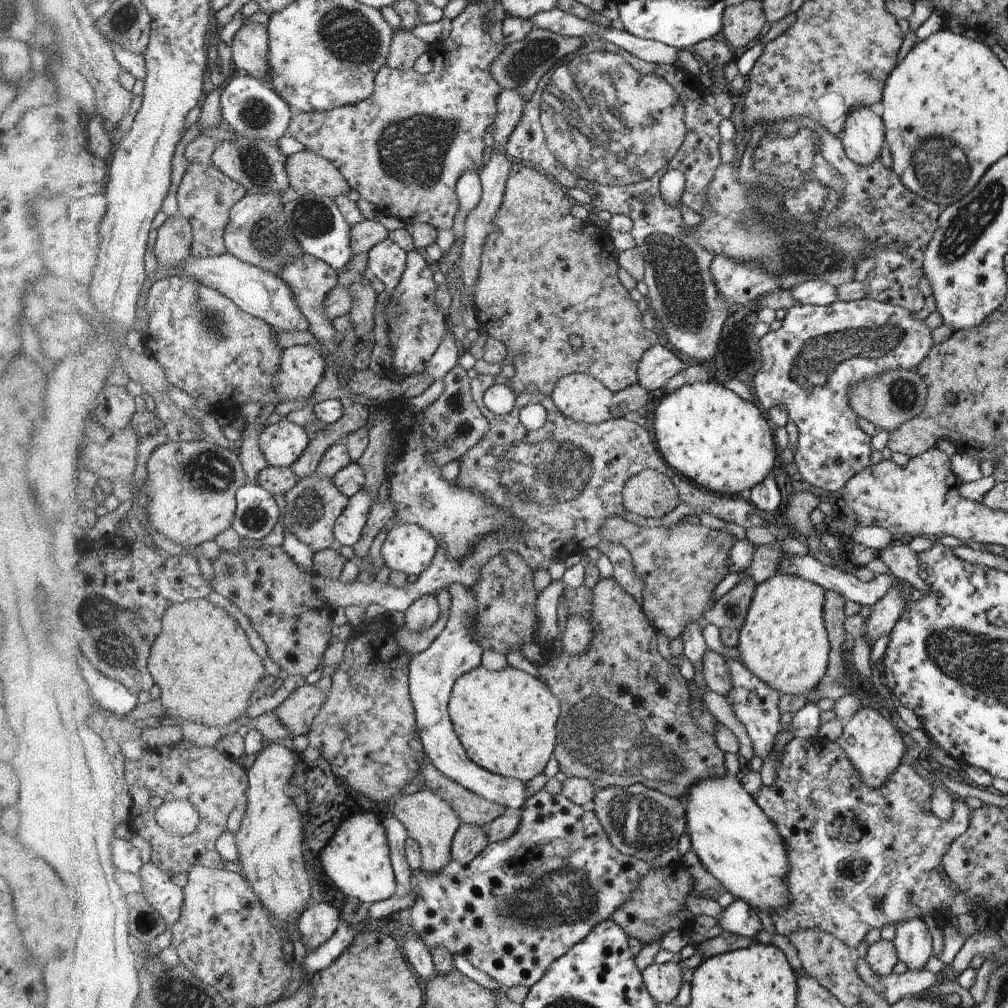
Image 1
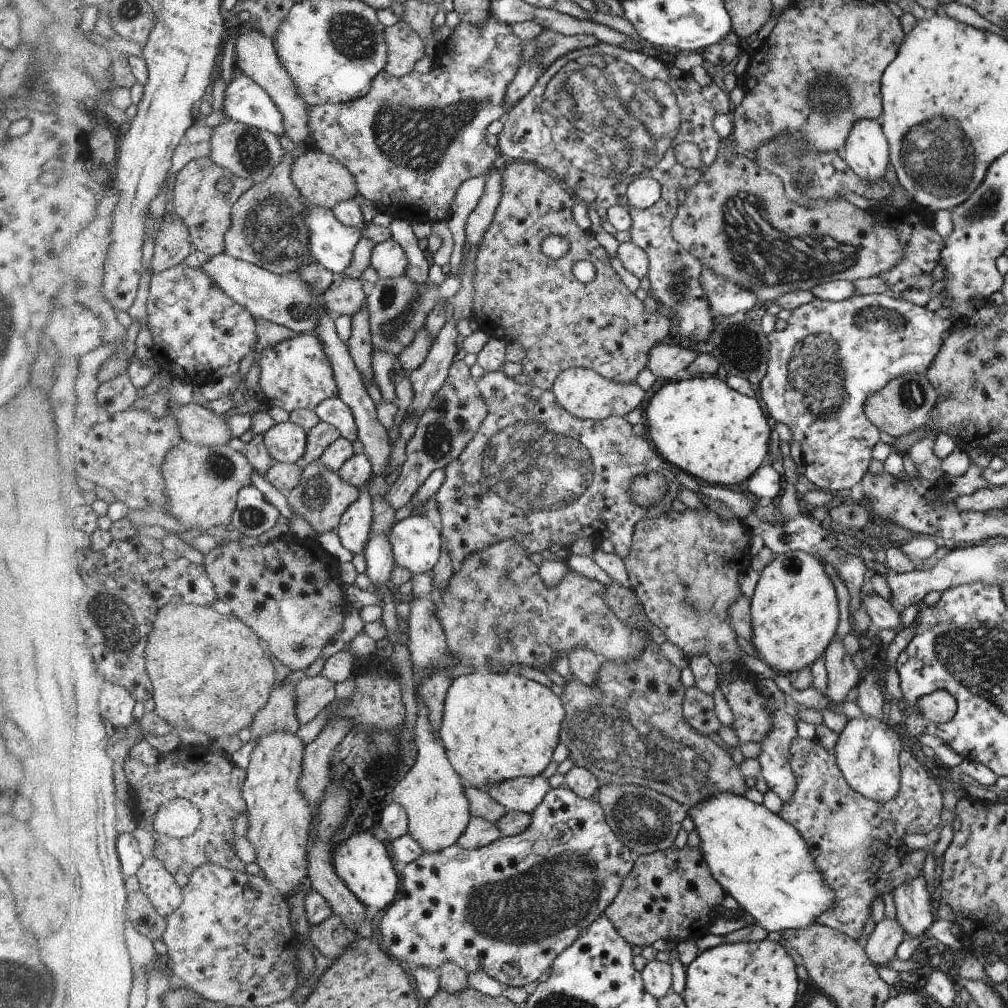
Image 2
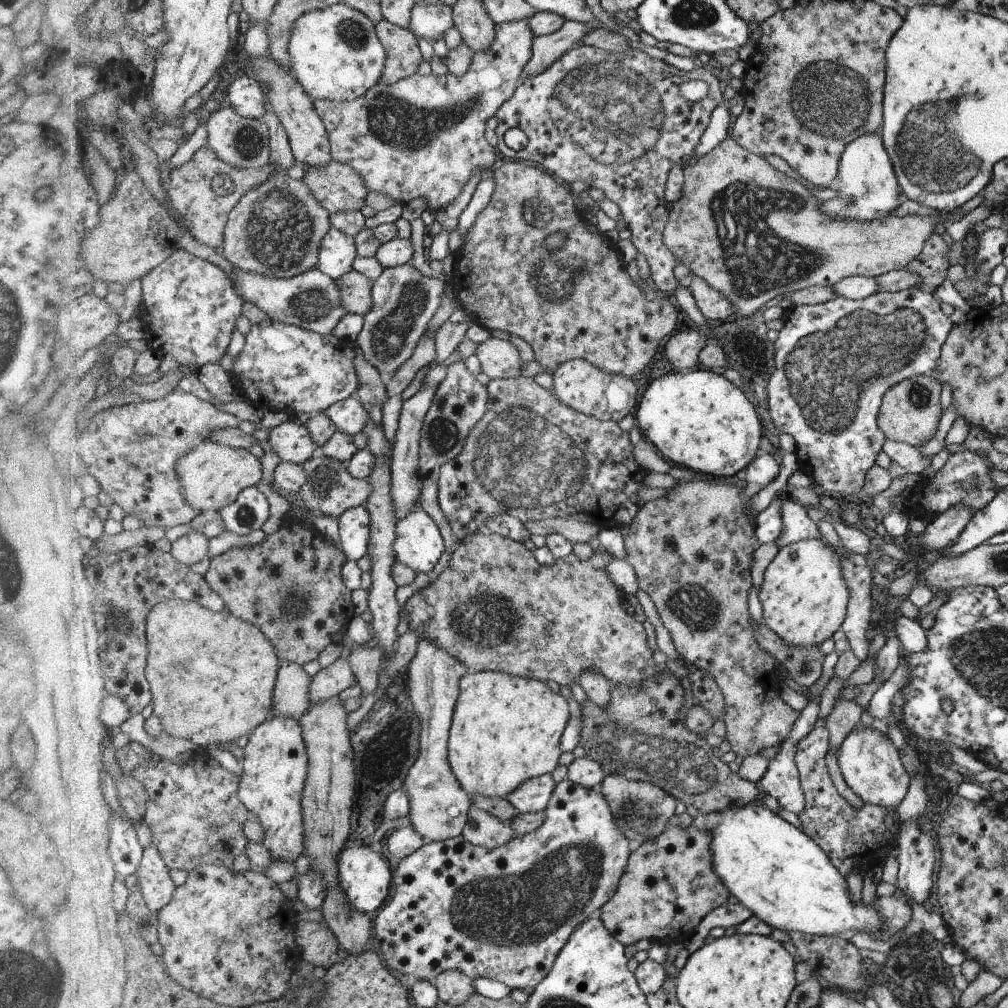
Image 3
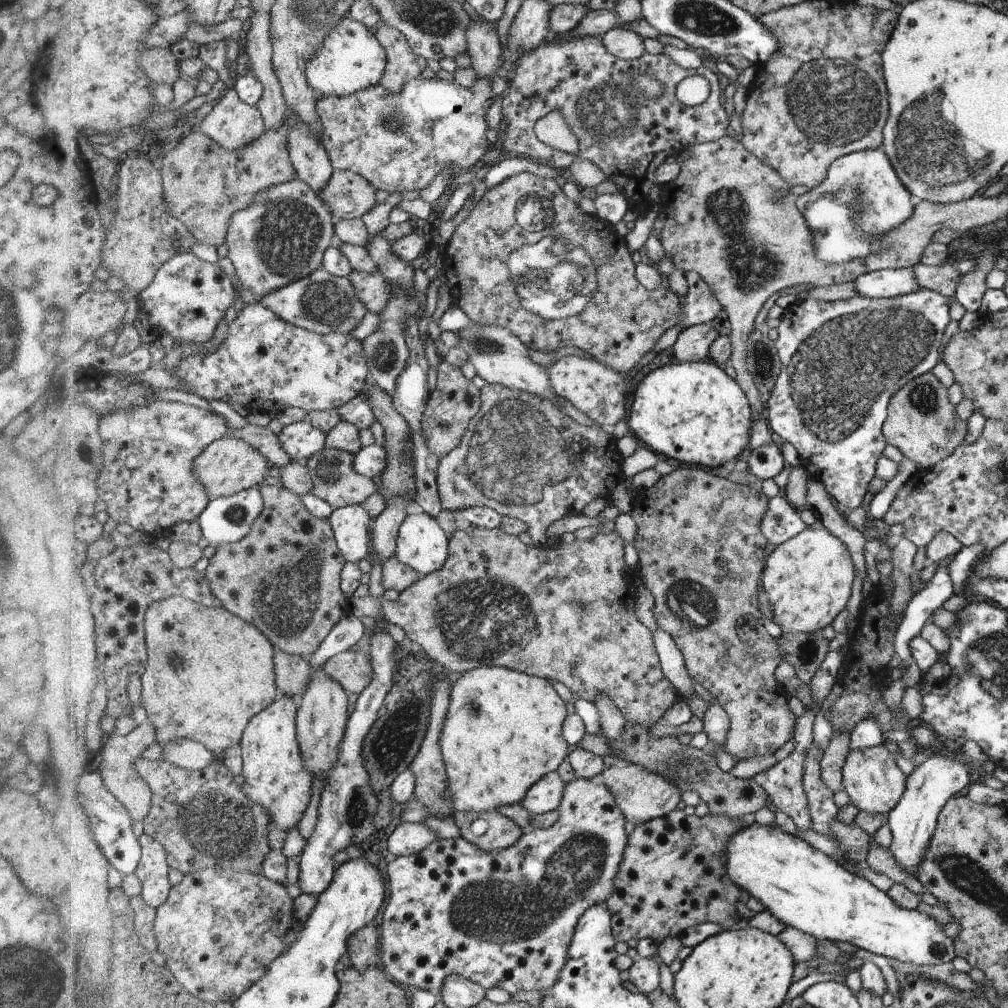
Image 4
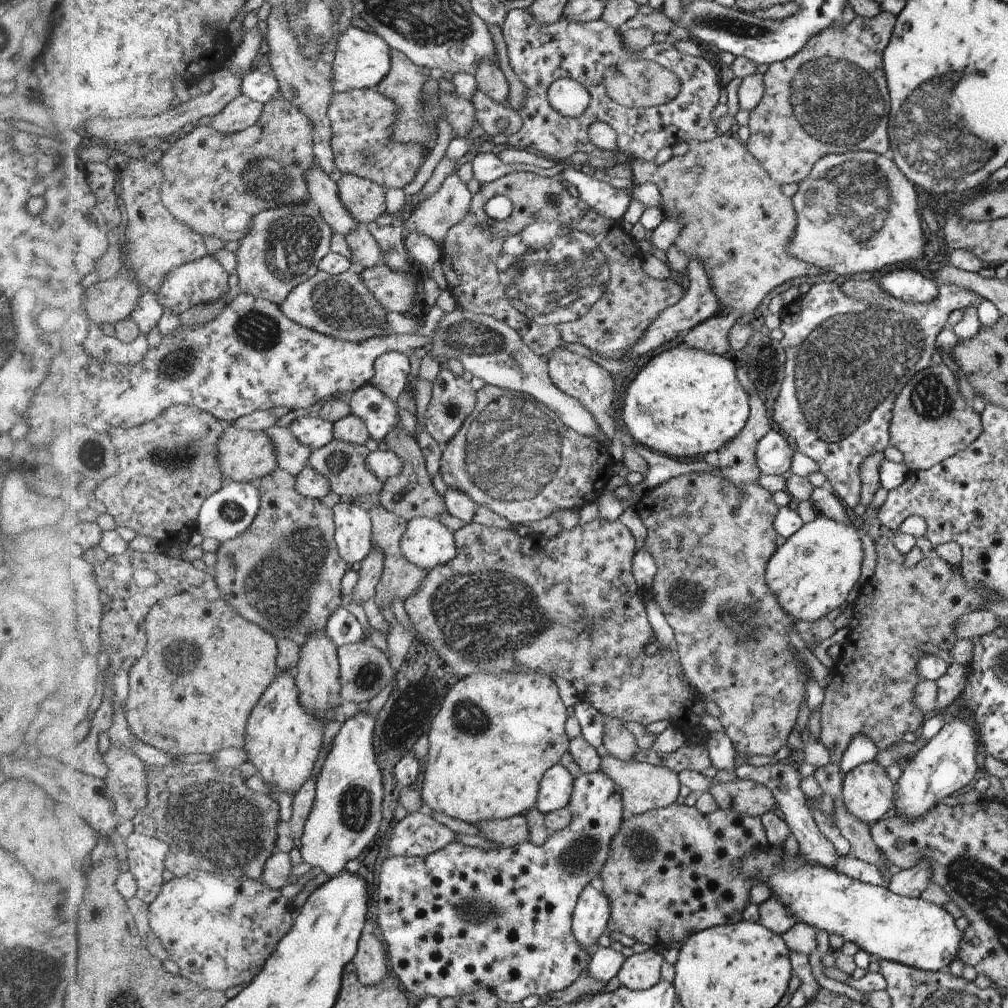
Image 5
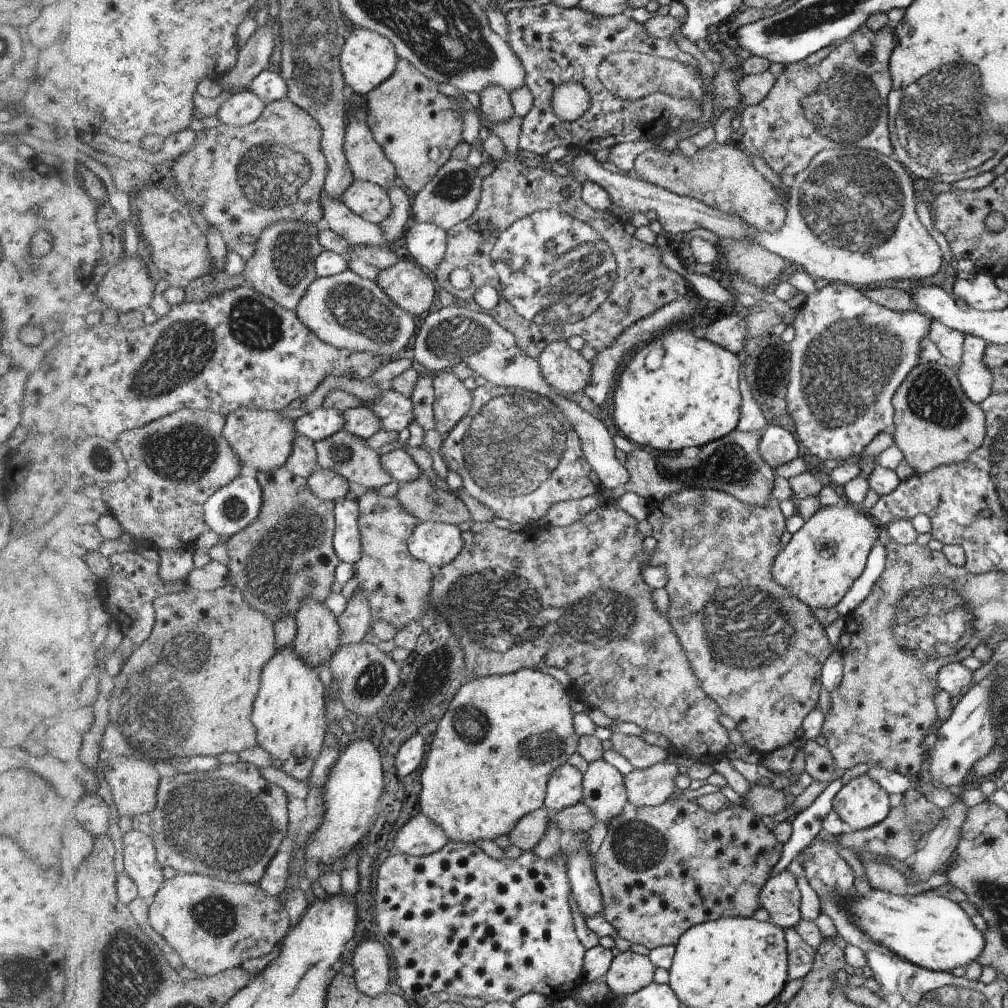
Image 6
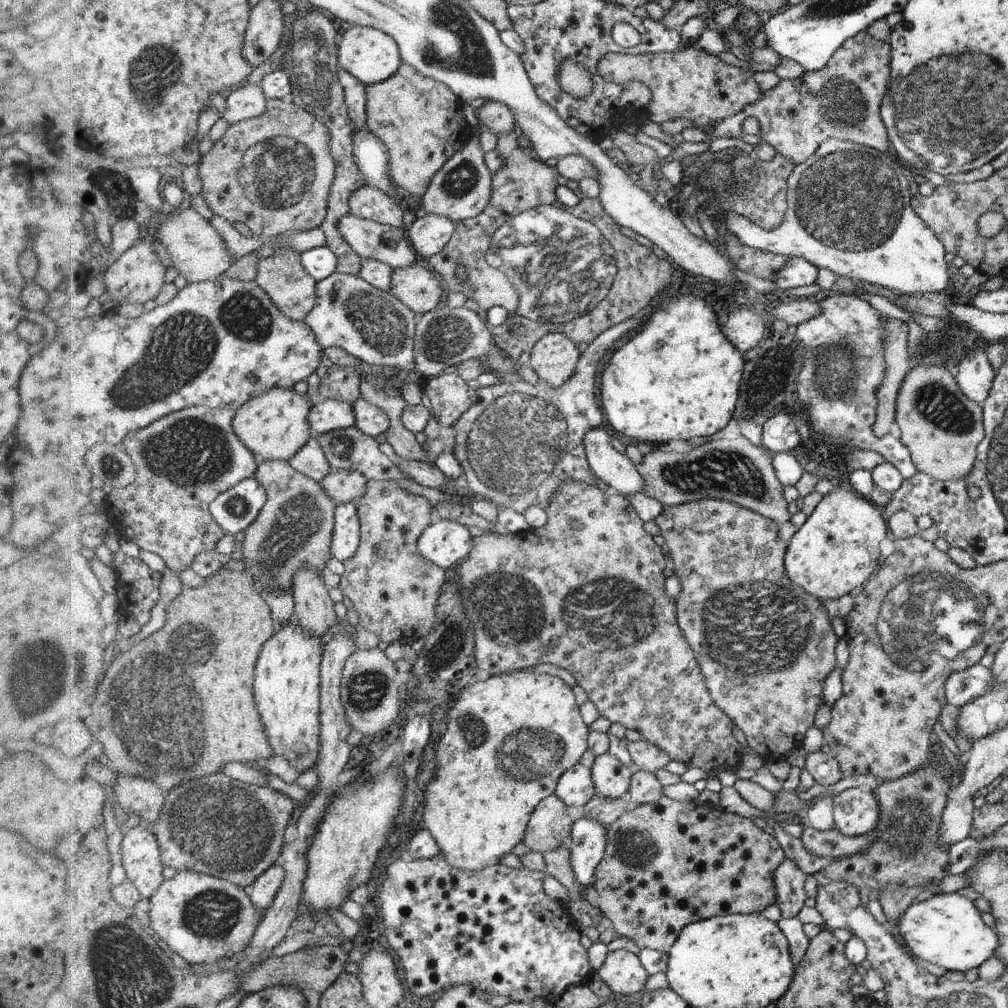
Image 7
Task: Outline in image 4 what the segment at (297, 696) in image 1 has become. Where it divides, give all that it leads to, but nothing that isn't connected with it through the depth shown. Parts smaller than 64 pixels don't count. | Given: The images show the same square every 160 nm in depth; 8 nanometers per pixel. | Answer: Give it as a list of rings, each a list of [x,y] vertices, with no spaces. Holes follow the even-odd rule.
[[[346,651],[323,664],[323,671],[338,681],[347,694],[361,694],[373,680],[372,657],[369,654]]]

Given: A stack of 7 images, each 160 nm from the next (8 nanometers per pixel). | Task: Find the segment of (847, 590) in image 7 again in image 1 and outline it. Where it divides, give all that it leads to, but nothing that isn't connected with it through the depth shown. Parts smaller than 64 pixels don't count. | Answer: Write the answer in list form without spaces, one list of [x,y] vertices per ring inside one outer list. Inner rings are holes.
[[[779,570],[771,579],[755,586],[755,593],[745,618],[745,624],[740,628],[739,644],[736,648],[739,650],[743,665],[762,679],[762,682],[782,695],[808,694],[822,680],[822,676],[827,674],[830,642],[826,636],[826,628],[824,628],[824,591],[819,584],[804,580],[802,577],[780,573]]]

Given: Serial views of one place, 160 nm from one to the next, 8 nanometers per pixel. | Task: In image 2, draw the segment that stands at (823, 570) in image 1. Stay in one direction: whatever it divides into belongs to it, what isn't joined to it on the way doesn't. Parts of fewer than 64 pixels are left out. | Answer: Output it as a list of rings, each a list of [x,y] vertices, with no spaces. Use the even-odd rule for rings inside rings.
[[[861,592],[861,606],[871,618],[871,624],[876,631],[881,629],[896,630],[900,626],[900,612],[898,612],[890,601],[885,600],[877,593]]]

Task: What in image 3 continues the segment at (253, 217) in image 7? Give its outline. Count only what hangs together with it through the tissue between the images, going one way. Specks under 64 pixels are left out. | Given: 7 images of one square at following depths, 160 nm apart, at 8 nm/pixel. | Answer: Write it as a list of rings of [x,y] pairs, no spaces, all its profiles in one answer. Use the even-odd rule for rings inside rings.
[[[206,144],[200,148],[193,158],[181,167],[172,170],[171,183],[167,185],[171,204],[176,212],[183,216],[189,230],[204,244],[213,249],[225,246],[225,232],[229,223],[229,216],[241,202],[242,197],[263,185],[280,166],[272,165],[271,162],[261,169],[241,169],[234,165],[228,165],[217,154],[216,151]],[[218,174],[232,174],[238,186],[238,192],[232,196],[218,196],[212,188],[212,182]]]

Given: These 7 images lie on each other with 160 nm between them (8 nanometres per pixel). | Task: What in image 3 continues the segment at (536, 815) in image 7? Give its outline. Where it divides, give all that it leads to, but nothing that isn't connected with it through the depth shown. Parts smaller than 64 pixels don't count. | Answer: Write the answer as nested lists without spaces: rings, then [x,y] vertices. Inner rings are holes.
[[[471,807],[461,835],[472,845],[493,849],[508,843],[516,833],[509,821],[501,821],[489,812]]]

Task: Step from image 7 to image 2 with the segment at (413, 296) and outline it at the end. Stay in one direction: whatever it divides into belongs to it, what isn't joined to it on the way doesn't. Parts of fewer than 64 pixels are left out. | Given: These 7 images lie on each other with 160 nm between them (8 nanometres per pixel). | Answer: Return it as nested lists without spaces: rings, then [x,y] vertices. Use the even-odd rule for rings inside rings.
[[[345,275],[336,276],[328,290],[322,294],[324,308],[333,316],[348,315],[351,317],[363,307],[366,294],[362,289],[360,279],[353,279]]]

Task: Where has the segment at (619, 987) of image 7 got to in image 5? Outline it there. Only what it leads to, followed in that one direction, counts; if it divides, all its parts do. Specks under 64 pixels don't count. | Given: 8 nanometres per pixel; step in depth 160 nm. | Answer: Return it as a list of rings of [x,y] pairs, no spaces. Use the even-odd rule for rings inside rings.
[[[649,949],[628,957],[617,974],[622,987],[635,991],[652,988],[661,978],[661,967],[665,958],[662,950]]]

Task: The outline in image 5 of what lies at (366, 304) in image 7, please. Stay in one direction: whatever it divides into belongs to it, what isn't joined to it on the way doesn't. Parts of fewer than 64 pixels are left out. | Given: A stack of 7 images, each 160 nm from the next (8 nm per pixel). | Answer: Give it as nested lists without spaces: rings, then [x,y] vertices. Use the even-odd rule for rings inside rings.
[[[319,270],[312,279],[298,286],[280,306],[284,313],[302,326],[345,341],[361,343],[389,334],[385,320],[388,311],[382,308],[361,276],[349,270],[336,276]]]

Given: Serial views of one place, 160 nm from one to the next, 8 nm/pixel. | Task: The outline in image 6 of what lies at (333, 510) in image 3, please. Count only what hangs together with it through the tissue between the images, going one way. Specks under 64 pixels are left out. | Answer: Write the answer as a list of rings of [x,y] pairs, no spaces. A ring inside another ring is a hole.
[[[339,430],[336,434],[314,443],[317,452],[317,464],[322,469],[330,469],[341,477],[347,478],[348,482],[356,482],[364,488],[372,490],[381,489],[392,482],[393,477],[386,472],[381,464],[378,452],[368,444],[366,439],[354,436],[347,430]]]

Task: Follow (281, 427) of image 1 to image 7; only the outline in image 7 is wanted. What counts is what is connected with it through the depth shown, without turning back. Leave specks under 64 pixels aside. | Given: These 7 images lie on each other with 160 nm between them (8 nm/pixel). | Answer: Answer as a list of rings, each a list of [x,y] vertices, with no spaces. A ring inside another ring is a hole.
[[[320,399],[313,406],[309,419],[313,426],[313,434],[316,437],[330,431],[350,428],[355,424],[351,403],[336,399]]]

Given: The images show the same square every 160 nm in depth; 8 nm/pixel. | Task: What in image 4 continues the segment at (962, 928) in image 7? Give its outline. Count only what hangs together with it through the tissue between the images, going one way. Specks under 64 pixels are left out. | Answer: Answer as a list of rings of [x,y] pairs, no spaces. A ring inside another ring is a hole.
[[[775,822],[769,825],[754,823],[732,836],[727,848],[726,868],[730,880],[754,897],[774,918],[786,927],[794,927],[818,940],[835,943],[850,942],[866,950],[866,954],[879,954],[908,964],[942,964],[956,958],[953,939],[946,936],[944,928],[935,919],[917,909],[898,906],[887,893],[882,892],[865,877],[846,871],[840,862],[820,852],[801,837],[783,832]]]

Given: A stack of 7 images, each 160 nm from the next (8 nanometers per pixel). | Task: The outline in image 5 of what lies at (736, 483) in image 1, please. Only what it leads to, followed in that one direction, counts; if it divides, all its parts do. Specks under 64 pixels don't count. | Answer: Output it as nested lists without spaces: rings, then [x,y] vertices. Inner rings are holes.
[[[684,343],[652,357],[631,380],[624,396],[621,420],[624,420],[626,437],[651,451],[664,452],[671,458],[693,458],[718,452],[740,434],[749,420],[748,394],[740,386],[741,382],[736,380],[736,375],[734,362],[726,360],[724,355],[692,349]]]

